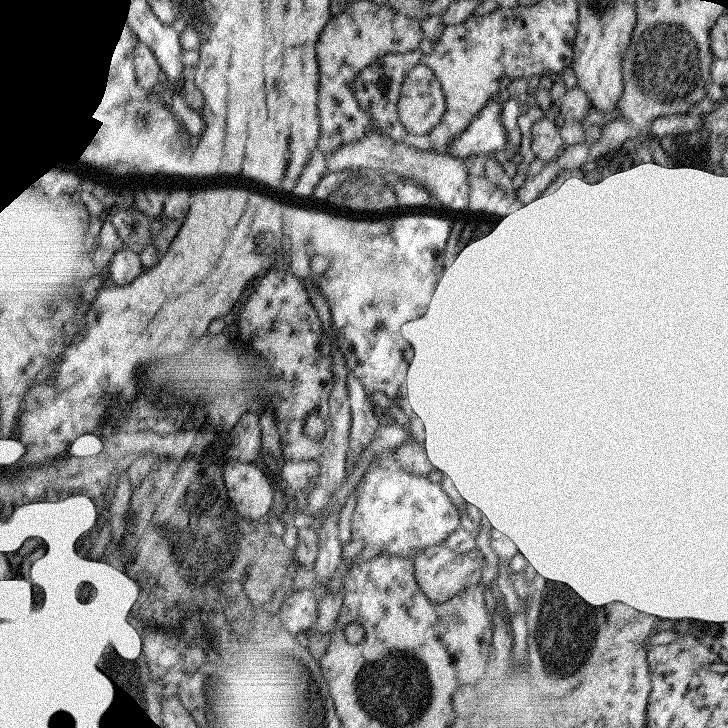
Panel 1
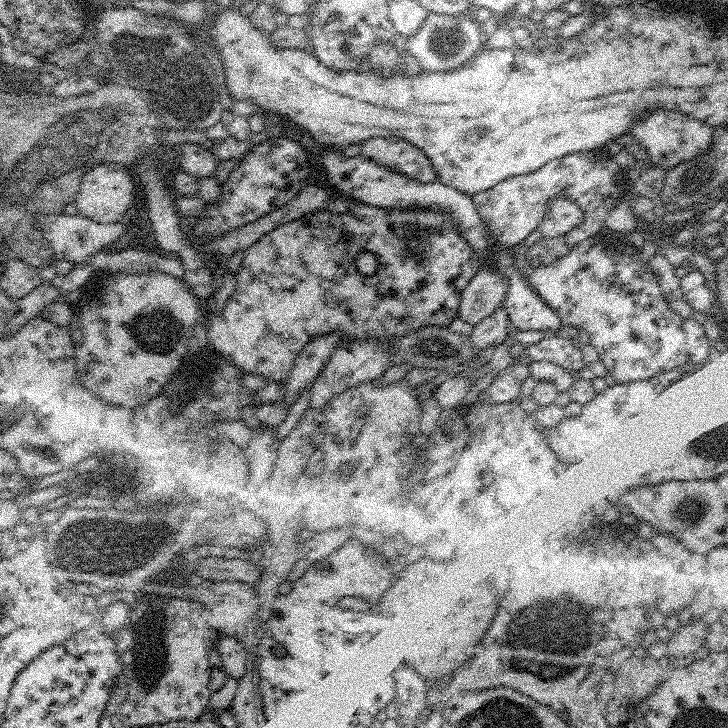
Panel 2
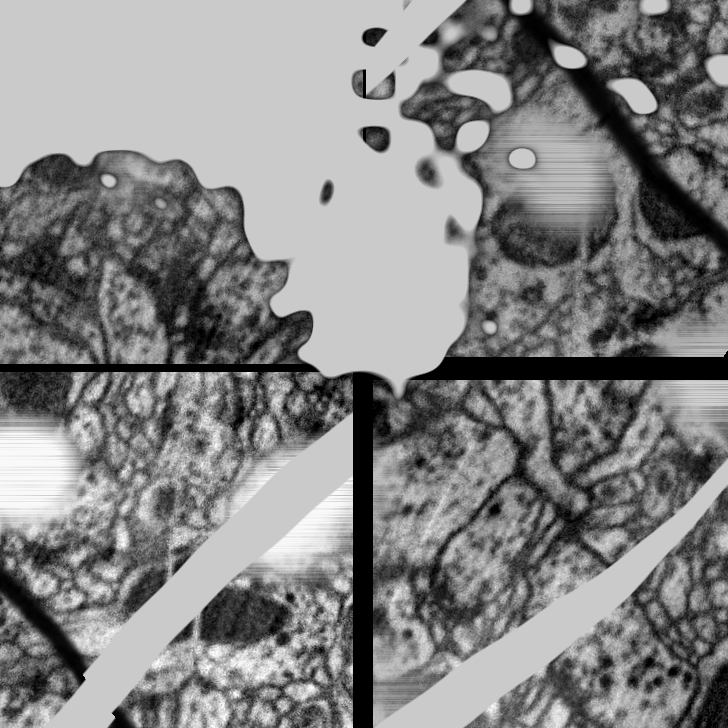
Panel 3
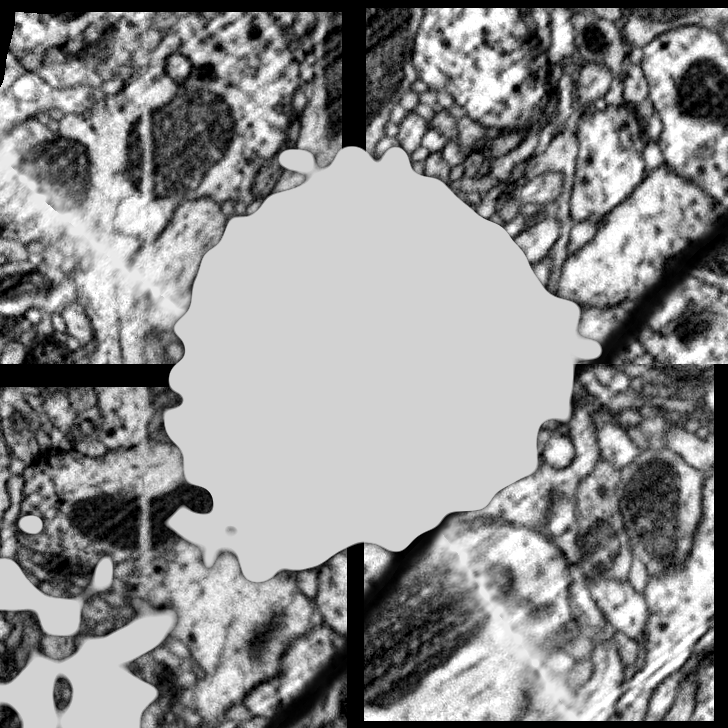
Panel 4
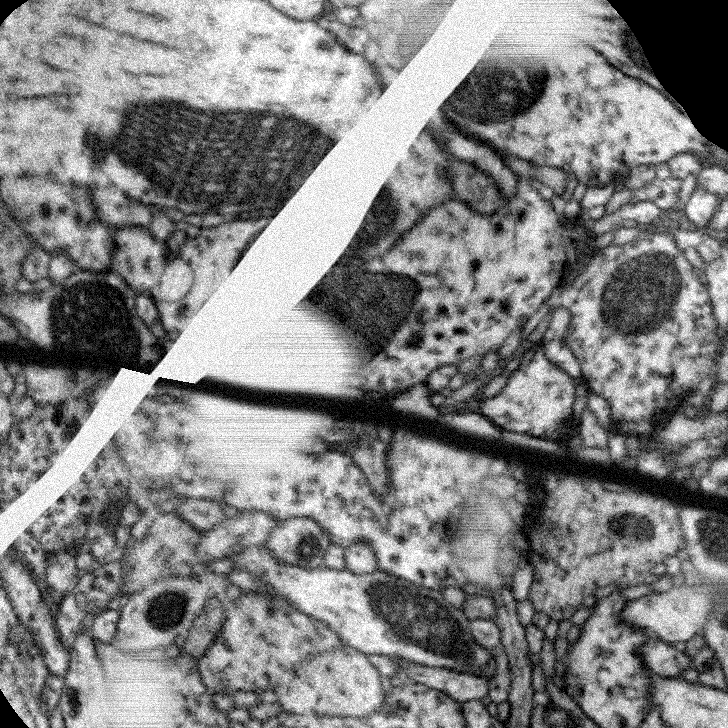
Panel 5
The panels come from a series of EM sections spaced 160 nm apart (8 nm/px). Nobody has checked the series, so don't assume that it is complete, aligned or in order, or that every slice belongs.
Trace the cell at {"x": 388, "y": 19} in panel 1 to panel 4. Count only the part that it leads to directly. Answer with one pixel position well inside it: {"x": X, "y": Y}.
{"x": 612, "y": 161}

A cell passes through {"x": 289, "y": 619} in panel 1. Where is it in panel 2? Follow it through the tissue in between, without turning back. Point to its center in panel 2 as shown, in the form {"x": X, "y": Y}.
{"x": 19, "y": 277}

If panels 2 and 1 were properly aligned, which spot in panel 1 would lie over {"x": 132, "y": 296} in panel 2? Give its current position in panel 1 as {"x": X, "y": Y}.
{"x": 361, "y": 501}

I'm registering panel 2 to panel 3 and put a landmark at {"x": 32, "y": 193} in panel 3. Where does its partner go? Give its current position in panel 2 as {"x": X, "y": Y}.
{"x": 228, "y": 56}

